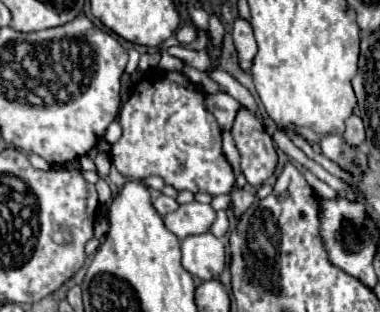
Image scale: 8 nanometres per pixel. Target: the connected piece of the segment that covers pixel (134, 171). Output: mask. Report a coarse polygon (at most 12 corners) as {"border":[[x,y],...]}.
{"border":[[147,71],[109,157],[131,181],[231,193],[205,93]]}

